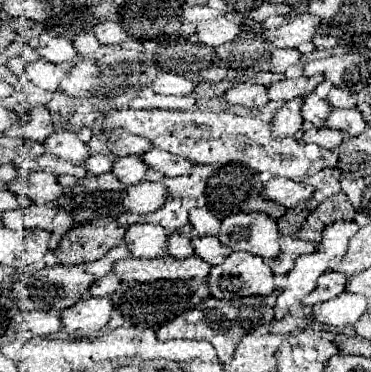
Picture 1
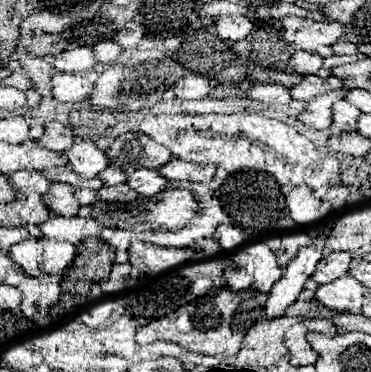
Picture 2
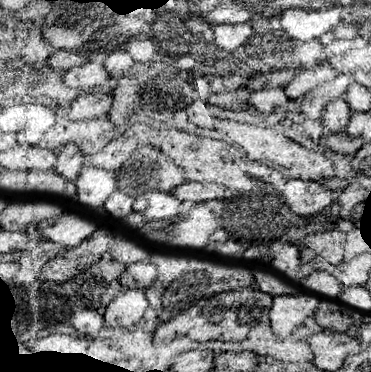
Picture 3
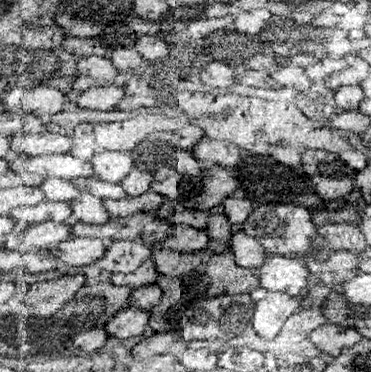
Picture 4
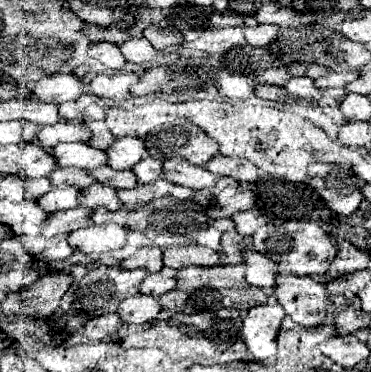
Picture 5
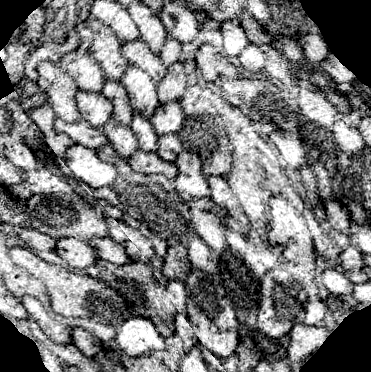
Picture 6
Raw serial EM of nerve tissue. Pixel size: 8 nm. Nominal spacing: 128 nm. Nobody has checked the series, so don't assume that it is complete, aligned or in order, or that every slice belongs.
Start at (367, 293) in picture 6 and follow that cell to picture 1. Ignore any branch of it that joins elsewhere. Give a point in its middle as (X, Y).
(350, 121)

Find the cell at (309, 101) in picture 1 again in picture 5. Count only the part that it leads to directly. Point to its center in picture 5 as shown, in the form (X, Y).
(355, 108)

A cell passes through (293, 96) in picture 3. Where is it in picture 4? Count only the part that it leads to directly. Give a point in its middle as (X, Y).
(325, 68)

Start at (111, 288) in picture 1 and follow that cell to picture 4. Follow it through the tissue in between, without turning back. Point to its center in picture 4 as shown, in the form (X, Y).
(144, 298)

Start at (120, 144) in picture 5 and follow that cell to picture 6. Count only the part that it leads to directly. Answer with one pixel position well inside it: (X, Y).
(168, 119)

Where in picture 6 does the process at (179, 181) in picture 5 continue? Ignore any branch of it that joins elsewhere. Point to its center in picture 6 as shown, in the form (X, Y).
(189, 182)

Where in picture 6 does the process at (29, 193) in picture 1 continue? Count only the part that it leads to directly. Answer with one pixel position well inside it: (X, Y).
(121, 139)

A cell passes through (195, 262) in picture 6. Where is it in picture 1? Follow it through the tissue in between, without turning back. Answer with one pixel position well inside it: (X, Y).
(205, 223)

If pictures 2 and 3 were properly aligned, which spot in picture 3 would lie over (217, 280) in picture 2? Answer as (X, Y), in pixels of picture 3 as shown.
(228, 275)

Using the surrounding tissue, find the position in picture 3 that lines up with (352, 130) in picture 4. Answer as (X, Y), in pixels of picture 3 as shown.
(352, 151)

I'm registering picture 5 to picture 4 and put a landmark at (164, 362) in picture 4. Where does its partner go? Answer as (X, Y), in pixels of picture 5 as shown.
(164, 350)

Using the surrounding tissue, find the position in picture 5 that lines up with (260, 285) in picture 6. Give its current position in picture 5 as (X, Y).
(321, 190)

